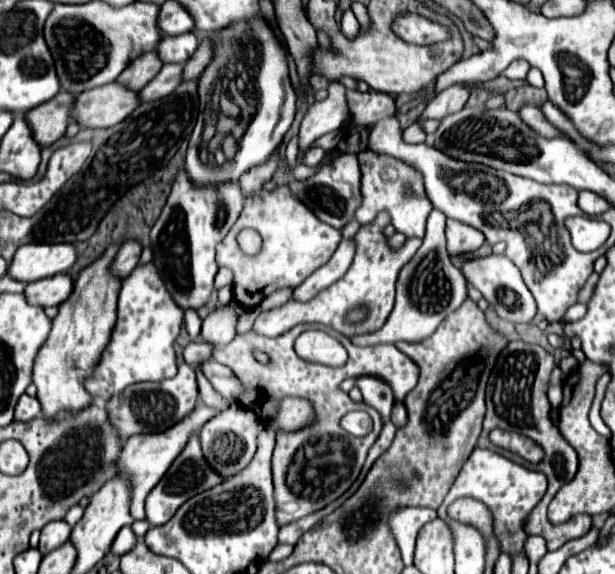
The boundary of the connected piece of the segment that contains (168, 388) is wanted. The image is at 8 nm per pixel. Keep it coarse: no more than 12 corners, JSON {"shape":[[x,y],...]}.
{"shape":[[196,373],[134,383],[106,401],[116,435],[162,433],[194,411]]}

